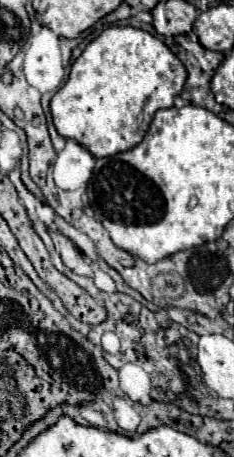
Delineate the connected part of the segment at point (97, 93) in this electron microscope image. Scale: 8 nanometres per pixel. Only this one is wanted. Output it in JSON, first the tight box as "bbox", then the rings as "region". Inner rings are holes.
{"bbox":[49,27,187,157],"region":[[[107,27],[95,37],[71,65],[71,73],[63,87],[53,95],[49,107],[57,133],[83,145],[93,157],[111,157],[139,145],[151,125],[155,111],[173,107],[173,99],[183,91],[187,81],[185,65],[169,51],[169,47],[151,33],[135,27]]]}

